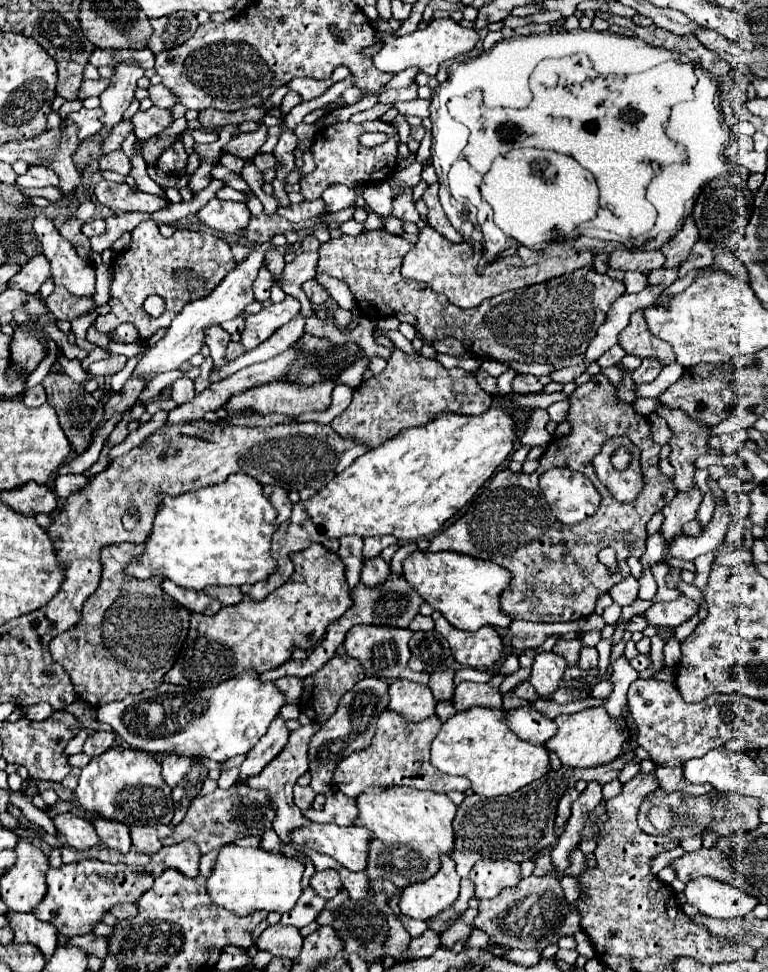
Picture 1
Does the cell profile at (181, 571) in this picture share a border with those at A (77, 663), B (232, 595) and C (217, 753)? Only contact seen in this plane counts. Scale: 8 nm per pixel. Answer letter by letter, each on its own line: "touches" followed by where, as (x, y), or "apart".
A: touches (135, 577)
B: touches (221, 586)
C: apart

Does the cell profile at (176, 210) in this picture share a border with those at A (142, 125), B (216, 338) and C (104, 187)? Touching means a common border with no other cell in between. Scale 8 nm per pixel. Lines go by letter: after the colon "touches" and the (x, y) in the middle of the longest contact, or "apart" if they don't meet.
A: apart
B: apart
C: touches (161, 208)

